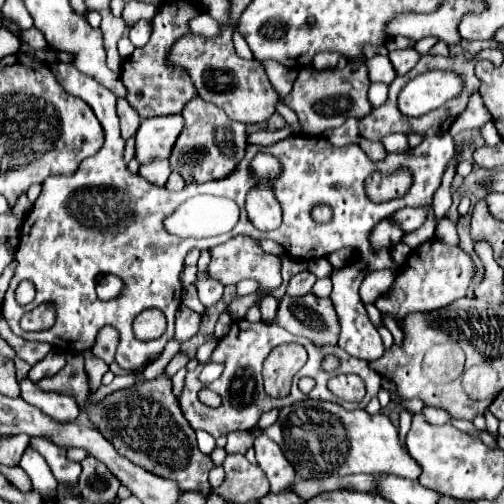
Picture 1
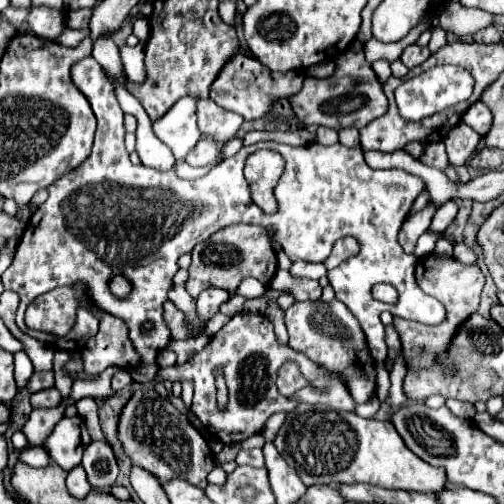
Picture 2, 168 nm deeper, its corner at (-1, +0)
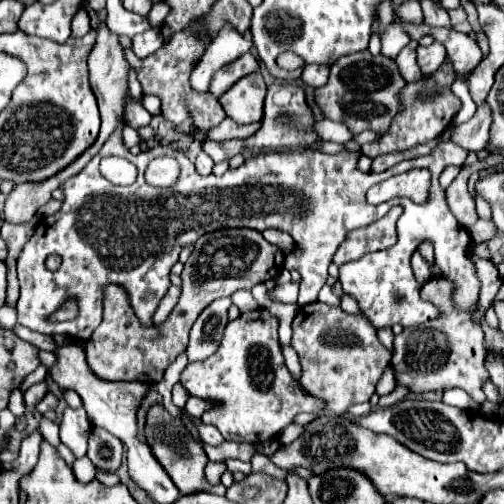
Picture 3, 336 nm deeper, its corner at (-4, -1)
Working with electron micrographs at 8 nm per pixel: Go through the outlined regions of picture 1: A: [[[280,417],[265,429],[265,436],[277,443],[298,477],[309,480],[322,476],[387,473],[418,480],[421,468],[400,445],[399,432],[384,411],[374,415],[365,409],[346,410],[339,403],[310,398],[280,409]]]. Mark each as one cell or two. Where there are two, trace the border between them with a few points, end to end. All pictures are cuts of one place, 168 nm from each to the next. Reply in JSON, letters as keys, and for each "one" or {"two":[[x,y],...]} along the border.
{"A":"one"}

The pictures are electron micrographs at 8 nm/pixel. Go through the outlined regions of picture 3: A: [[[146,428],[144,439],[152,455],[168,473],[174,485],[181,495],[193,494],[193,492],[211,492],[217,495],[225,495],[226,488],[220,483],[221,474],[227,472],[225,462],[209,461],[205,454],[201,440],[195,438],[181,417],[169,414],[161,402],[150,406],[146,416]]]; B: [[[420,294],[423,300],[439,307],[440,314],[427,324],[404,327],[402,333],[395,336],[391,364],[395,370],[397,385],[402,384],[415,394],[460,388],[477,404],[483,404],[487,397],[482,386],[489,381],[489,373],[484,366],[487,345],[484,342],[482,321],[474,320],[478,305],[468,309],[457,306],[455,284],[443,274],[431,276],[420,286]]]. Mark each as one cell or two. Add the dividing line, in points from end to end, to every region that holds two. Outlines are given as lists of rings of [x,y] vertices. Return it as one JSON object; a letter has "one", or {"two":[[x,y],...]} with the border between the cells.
{"A":{"two":[[209,461],[204,467],[205,478],[210,483],[219,483]]},"B":"one"}

